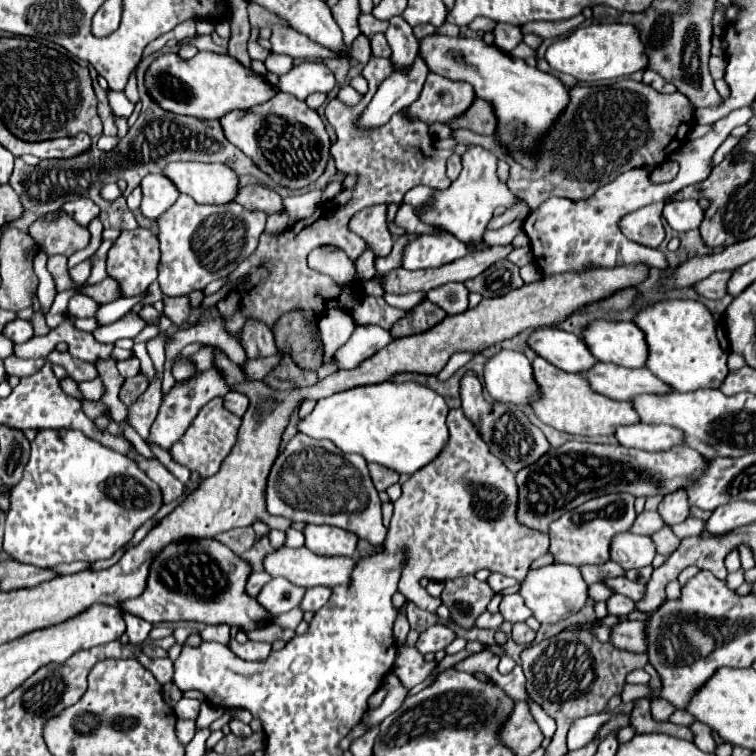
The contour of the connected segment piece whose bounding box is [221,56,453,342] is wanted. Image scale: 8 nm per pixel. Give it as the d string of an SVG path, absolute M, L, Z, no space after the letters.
M371 58L369 60L369 64L363 68L363 72L361 72L361 76L369 82L369 92L359 100L359 104L355 104L355 106L345 106L337 96L335 98L331 98L329 102L327 102L327 106L325 106L325 118L329 120L329 124L335 128L335 134L337 134L337 142L331 146L331 158L335 160L335 166L337 166L337 172L341 172L341 174L355 174L357 176L357 182L355 182L355 186L353 188L349 188L349 190L341 190L335 198L331 198L329 202L323 202L315 212L313 212L313 216L309 216L309 218L303 218L303 220L299 220L299 222L295 222L291 228L287 228L287 230L283 230L283 232L263 232L261 234L261 240L259 240L259 246L257 246L257 252L253 252L253 256L249 256L249 260L243 260L229 276L227 276L227 284L235 284L235 290L239 292L239 296L241 296L241 302L239 302L239 308L237 308L237 312L233 314L233 316L229 316L229 318L225 318L225 316L221 316L223 320L225 320L225 330L235 338L235 340L239 340L241 342L241 330L243 330L243 326L245 326L245 320L259 320L259 322L263 322L263 324L267 324L271 330L273 330L273 326L275 326L275 322L285 314L285 312L301 312L307 320L311 320L311 328L313 328L313 332L317 332L317 324L319 324L319 318L321 318L321 314L325 312L325 310L331 310L331 308L337 308L337 310L343 310L343 312L347 312L351 318L353 318L353 322L357 324L357 326L367 326L367 324L377 324L377 326L381 326L381 328L385 328L385 330L389 330L397 320L401 320L401 318L405 318L407 316L407 310L399 310L399 308L391 308L383 298L377 298L377 296L369 296L369 294L359 294L357 290L355 290L355 286L347 286L347 284L337 284L331 276L321 276L321 274L317 274L315 270L311 270L309 266L307 266L307 254L317 246L317 244L325 244L325 242L335 242L339 248L343 248L345 250L345 254L355 262L361 254L363 254L363 250L365 250L365 242L361 240L361 238L357 238L355 234L351 234L349 232L349 228L347 228L347 224L349 224L349 218L355 214L355 212L359 212L361 208L365 208L365 206L369 206L369 204L397 204L397 206L401 206L403 204L403 196L405 196L405 192L409 192L413 186L429 186L429 188L435 188L435 190L447 190L449 188L449 178L445 176L445 164L447 164L447 160L449 160L449 156L453 154L453 150L439 150L439 148L435 148L433 144L435 144L435 140L433 140L433 136L429 134L429 126L427 124L421 124L419 120L417 120L417 124L405 124L405 120L401 120L401 112L397 114L397 116L393 116L393 120L389 120L389 124L385 124L385 126L381 126L381 128L377 128L377 132L373 132L373 136L365 136L365 140L357 140L357 136L353 136L353 116L357 116L357 112L361 112L361 108L365 108L365 104L373 98L373 94L377 92L377 88L379 88L379 84L389 76L393 72L393 68L389 68L389 58Z

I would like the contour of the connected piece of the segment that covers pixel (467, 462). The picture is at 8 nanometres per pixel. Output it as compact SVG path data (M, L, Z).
M461 408L449 412L447 428L449 428L449 444L445 452L441 452L441 456L437 456L433 464L427 464L425 468L417 470L403 484L403 496L397 502L393 502L395 512L393 512L389 534L385 538L387 552L403 554L405 568L399 578L399 592L408 601L434 614L442 601L428 594L420 585L421 578L445 582L445 580L469 576L481 568L487 568L491 572L511 576L517 582L521 582L527 576L531 562L547 554L547 548L549 548L549 536L545 532L527 528L517 522L515 474L509 472L501 464L501 460L489 454L489 448L485 448L485 442L481 440L477 428L473 428L473 424L465 420Z

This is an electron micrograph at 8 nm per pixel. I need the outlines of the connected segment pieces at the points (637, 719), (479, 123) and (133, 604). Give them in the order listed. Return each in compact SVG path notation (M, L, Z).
M647 698L635 700L631 726L637 730L637 734L661 732L661 734L669 734L669 736L679 736L683 740L693 740L693 732L687 726L677 726L677 724L671 724L671 722L657 722L657 720L653 720L651 706L649 706Z
M477 98L473 102L473 108L469 108L469 112L465 112L465 116L461 116L461 120L455 120L449 126L451 128L467 128L477 134L493 134L497 130L497 116L495 116L493 104Z
M215 538L177 540L155 552L143 594L121 602L121 608L149 620L151 624L179 620L203 624L227 622L229 626L239 626L247 632L269 620L265 608L261 608L255 598L245 594L245 580L249 574L249 562L239 558Z

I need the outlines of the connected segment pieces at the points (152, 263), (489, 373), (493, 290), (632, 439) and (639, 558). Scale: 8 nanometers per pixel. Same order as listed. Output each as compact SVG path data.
M135 228L135 230L123 230L119 240L115 240L115 246L107 254L107 276L117 280L119 294L123 298L139 296L147 290L151 282L157 280L157 236L151 230Z
M499 350L485 362L483 386L493 400L531 404L537 400L537 384L533 384L531 362L515 350Z
M499 260L491 264L481 276L465 282L471 292L479 292L483 298L503 296L509 290L515 290L523 284L519 276L519 268L509 260Z
M631 424L631 426L619 426L615 430L615 438L625 448L639 448L639 450L665 450L675 444L683 444L681 432L675 428L669 428L665 424Z
M631 532L617 534L611 544L611 560L621 564L621 568L643 568L655 558L655 544L647 536L637 536Z

